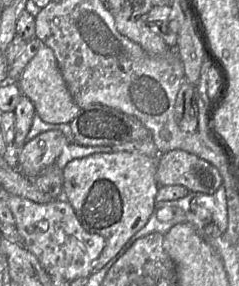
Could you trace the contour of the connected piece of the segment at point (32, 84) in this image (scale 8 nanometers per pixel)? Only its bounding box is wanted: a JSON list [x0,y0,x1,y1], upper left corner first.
[17,43,81,124]

